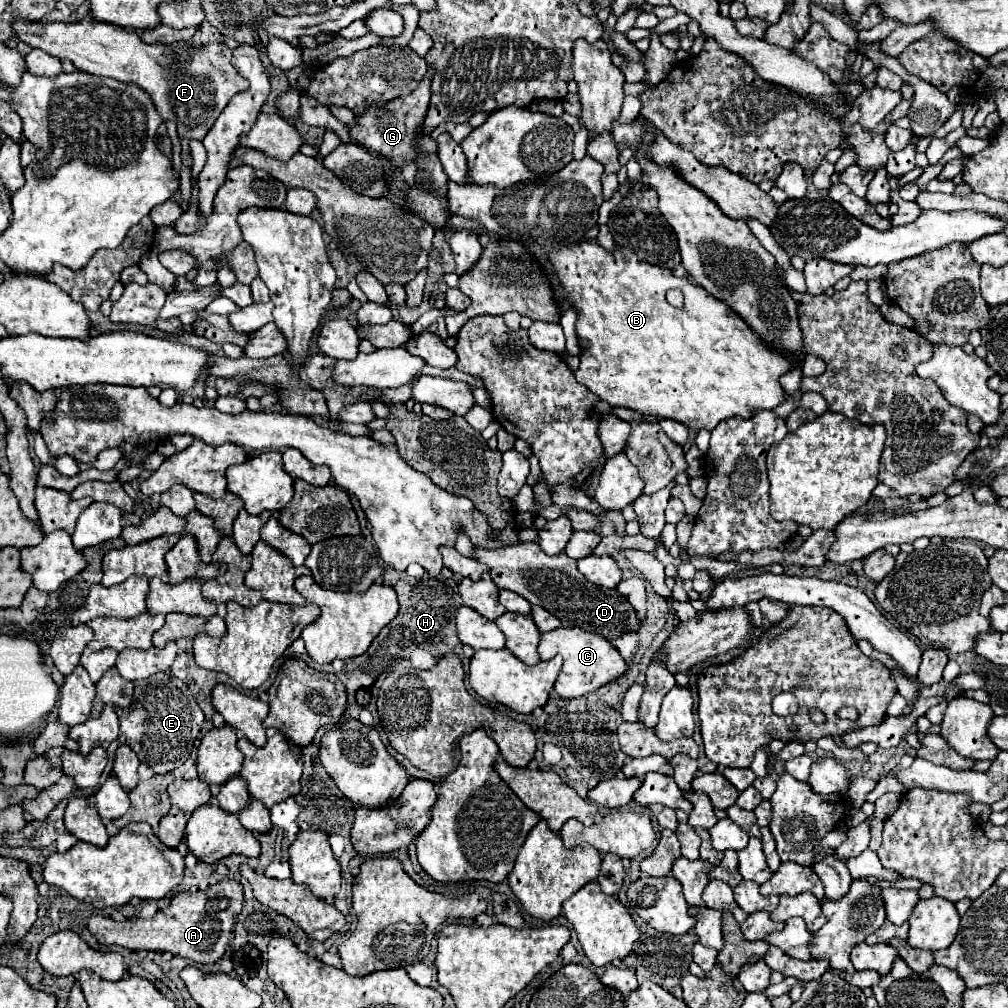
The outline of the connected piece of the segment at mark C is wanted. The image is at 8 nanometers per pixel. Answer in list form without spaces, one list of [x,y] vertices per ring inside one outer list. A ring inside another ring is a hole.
[[[557,628],[541,634],[541,642],[539,642],[541,660],[549,660],[555,654],[561,654],[565,660],[561,674],[555,682],[555,692],[561,698],[579,698],[589,692],[595,692],[601,686],[609,684],[611,680],[617,680],[625,672],[625,660],[607,638],[597,634],[587,634],[585,630],[579,628]]]

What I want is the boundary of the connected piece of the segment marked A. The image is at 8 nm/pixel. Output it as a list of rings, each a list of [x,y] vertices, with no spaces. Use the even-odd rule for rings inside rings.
[[[235,880],[221,882],[211,886],[209,890],[201,890],[197,894],[179,892],[171,898],[165,910],[159,910],[151,920],[123,920],[117,922],[105,916],[91,916],[87,928],[97,938],[99,944],[119,944],[129,950],[155,950],[155,952],[171,952],[185,958],[191,958],[201,964],[217,962],[227,950],[237,914],[243,906],[241,884]]]

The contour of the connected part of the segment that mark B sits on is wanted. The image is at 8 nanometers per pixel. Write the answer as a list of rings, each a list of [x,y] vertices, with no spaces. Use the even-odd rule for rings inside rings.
[[[585,240],[581,244],[573,244],[573,246],[565,246],[559,250],[553,250],[549,254],[549,262],[557,274],[557,280],[561,284],[561,288],[565,290],[565,300],[571,304],[571,308],[575,308],[577,312],[577,338],[583,342],[583,352],[581,352],[581,366],[575,372],[575,378],[579,384],[587,386],[589,390],[593,390],[595,394],[599,394],[601,400],[609,402],[611,406],[623,406],[623,408],[631,408],[635,412],[641,414],[653,414],[659,418],[671,418],[677,422],[687,424],[689,428],[705,428],[705,430],[713,430],[721,420],[731,418],[731,416],[741,416],[741,418],[749,418],[753,416],[757,410],[763,408],[775,408],[785,400],[783,388],[779,386],[779,374],[783,374],[783,370],[787,370],[787,358],[779,358],[779,354],[771,354],[771,350],[763,350],[763,346],[759,346],[759,338],[755,338],[755,334],[751,334],[751,330],[747,330],[747,324],[721,300],[717,300],[715,296],[707,294],[701,286],[689,282],[687,278],[677,278],[673,276],[671,270],[667,268],[659,268],[655,264],[643,262],[637,258],[637,254],[633,250],[625,250],[625,248],[615,248],[615,250],[605,250],[597,240]],[[669,288],[679,288],[683,292],[683,308],[675,308],[667,302],[665,294]]]

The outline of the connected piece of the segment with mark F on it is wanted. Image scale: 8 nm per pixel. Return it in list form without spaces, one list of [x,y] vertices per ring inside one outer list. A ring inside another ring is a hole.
[[[79,20],[73,24],[15,22],[15,32],[29,46],[41,48],[61,60],[71,60],[79,70],[141,86],[151,96],[159,116],[165,122],[177,124],[183,148],[193,138],[201,140],[229,100],[249,88],[249,82],[233,68],[231,50],[221,42],[219,30],[209,22],[191,40],[175,44],[145,44],[135,32],[97,20]]]

